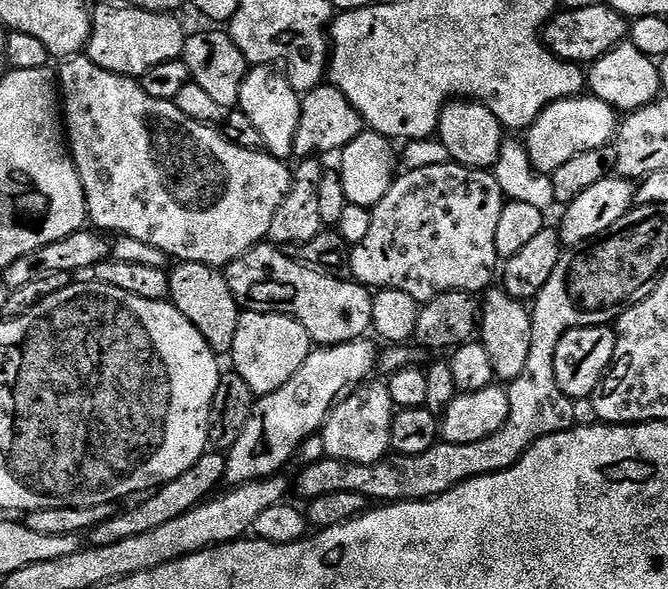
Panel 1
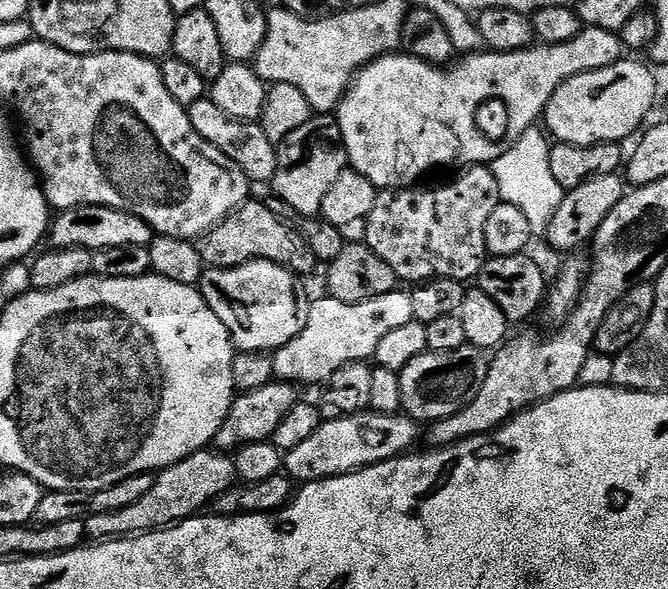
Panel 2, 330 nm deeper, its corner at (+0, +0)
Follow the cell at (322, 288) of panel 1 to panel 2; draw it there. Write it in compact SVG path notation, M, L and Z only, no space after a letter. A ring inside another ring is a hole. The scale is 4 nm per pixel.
M249 202L237 208L221 224L210 229L195 241L198 254L202 254L208 268L237 268L251 260L269 260L292 269L293 273L308 272L318 264L303 235L292 233L292 228L279 216L270 214L267 203Z

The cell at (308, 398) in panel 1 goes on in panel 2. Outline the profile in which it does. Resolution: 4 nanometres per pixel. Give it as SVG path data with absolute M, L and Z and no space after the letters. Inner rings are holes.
M403 290L387 292L378 298L370 298L357 304L323 299L311 301L304 329L300 331L298 338L277 348L272 356L272 365L281 381L297 386L323 385L338 370L342 370L342 366L371 361L378 350L378 342L382 342L382 338L386 338L390 330L406 326L412 321L414 314L412 297Z

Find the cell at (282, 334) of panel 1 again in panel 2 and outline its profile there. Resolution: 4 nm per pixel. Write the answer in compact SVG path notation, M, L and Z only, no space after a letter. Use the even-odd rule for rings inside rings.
M251 260L237 268L208 268L200 279L198 290L204 296L204 301L218 314L222 326L232 335L233 345L242 352L275 353L277 348L286 346L294 338L298 338L304 329L306 313L310 307L309 301L300 300L300 292L296 289L297 277L292 269L284 268L269 260Z

